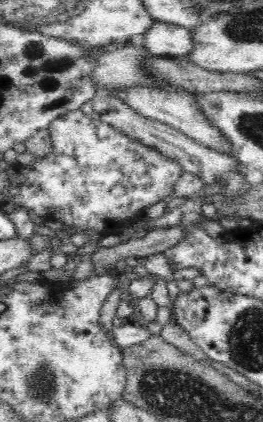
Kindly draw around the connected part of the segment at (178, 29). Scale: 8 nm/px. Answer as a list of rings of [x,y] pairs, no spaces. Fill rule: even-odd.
[[[155,21],[143,35],[142,46],[151,56],[177,58],[192,52],[192,30],[189,28]]]

